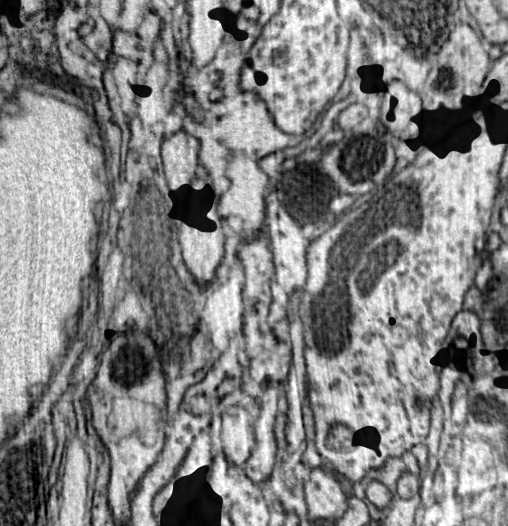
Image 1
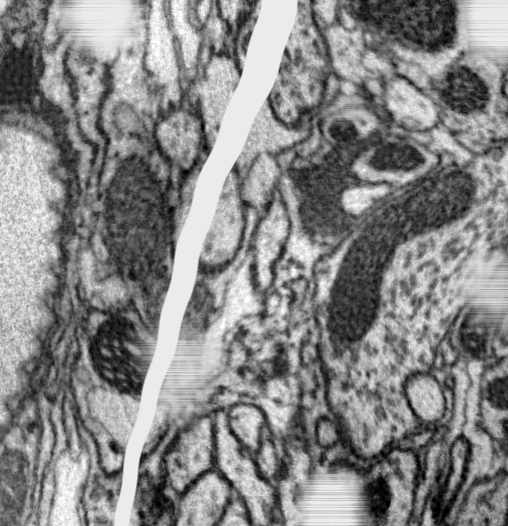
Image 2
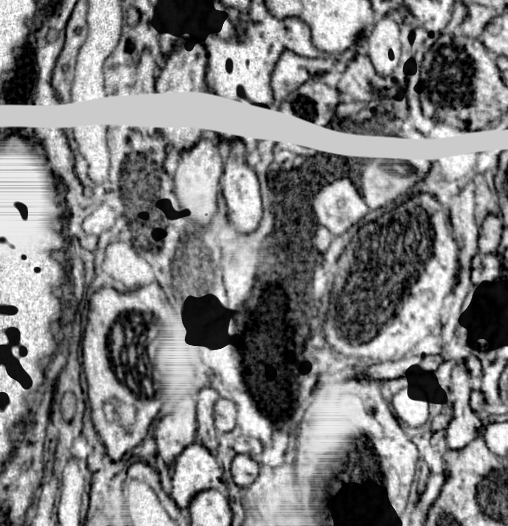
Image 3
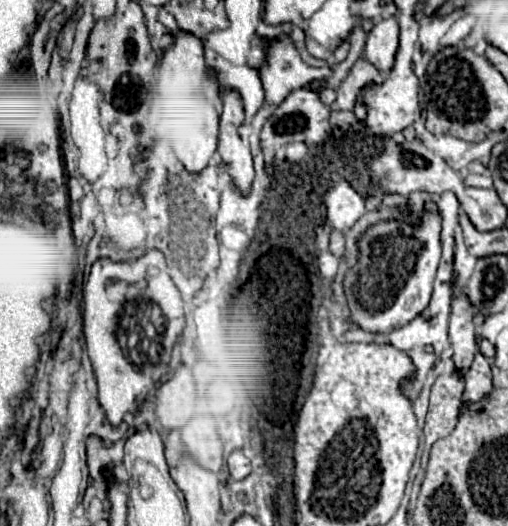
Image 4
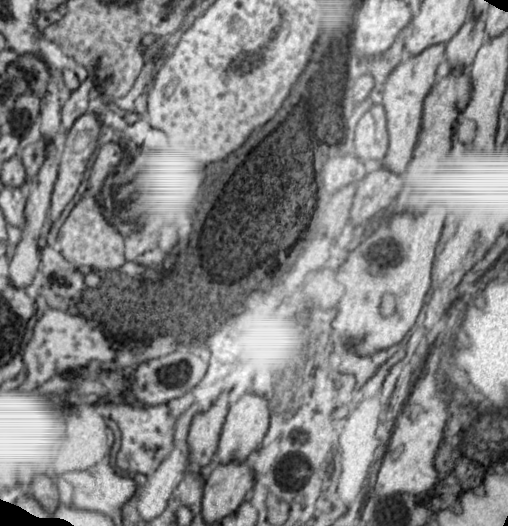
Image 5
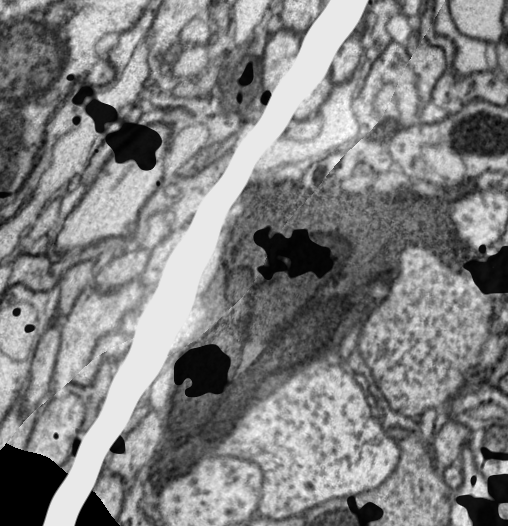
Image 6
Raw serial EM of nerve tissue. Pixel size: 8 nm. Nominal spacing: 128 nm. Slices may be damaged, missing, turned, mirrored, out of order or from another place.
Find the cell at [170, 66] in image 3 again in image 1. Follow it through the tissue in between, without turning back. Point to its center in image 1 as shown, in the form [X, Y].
[180, 152]

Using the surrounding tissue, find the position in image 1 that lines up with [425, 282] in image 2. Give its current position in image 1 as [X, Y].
[404, 287]

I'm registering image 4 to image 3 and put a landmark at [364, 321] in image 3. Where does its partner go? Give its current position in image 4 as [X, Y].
[364, 307]

